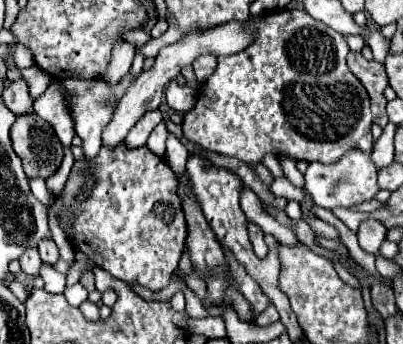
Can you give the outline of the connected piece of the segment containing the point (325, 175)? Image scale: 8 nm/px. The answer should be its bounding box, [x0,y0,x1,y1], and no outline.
[305,149,379,209]

